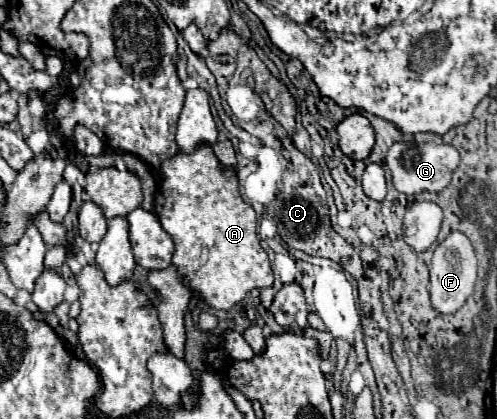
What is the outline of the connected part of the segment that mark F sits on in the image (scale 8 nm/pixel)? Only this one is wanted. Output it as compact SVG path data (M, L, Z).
M452 232L442 244L436 246L430 262L430 300L432 308L444 316L458 312L464 302L474 294L474 276L476 276L476 254L470 240L462 232Z

